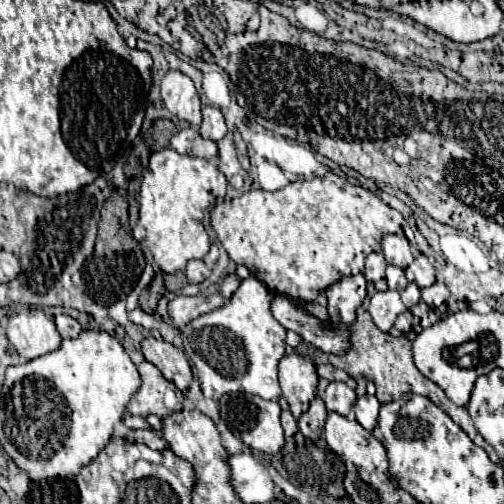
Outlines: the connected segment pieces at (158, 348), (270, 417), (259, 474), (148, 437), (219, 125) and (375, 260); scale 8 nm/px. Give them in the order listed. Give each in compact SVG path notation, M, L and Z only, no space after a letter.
M147 337L141 343L145 359L151 361L167 381L173 381L177 385L177 389L181 389L183 393L189 389L191 381L193 381L193 373L191 373L191 365L187 361L187 355L173 347L171 343L163 341L163 339L155 339L155 337Z
M233 393L221 397L221 419L227 423L233 435L247 443L251 449L267 455L275 455L283 447L283 427L279 423L279 415L281 407L277 401L267 401L249 393Z
M239 453L229 457L231 483L237 491L237 497L245 503L269 503L273 501L273 479L269 471L253 459L249 453Z
M149 429L149 431L127 431L125 441L127 443L143 443L143 445L147 445L151 449L165 449L167 447L161 433L157 433L153 429Z
M207 105L203 107L203 123L199 127L199 133L201 133L201 137L211 139L211 141L219 141L225 137L227 125L217 107L207 107Z
M371 253L367 257L367 261L365 261L365 277L367 277L367 281L375 283L375 281L383 279L385 277L385 267L387 267L385 257L381 253Z

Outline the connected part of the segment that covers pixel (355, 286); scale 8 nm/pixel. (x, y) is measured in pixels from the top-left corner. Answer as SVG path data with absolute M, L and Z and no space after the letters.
M363 274L346 276L333 283L329 289L327 289L327 313L329 313L329 325L322 327L321 321L315 316L312 316L308 312L300 309L297 305L291 305L289 301L283 301L285 297L275 297L271 301L271 311L273 311L273 317L285 327L285 329L291 329L295 331L305 343L317 347L319 351L323 351L325 355L345 355L349 351L349 337L351 337L351 325L355 323L355 317L357 317L357 309L361 307L363 299L365 299L365 277Z

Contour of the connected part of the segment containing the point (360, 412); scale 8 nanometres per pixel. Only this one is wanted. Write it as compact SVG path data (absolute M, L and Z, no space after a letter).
M375 395L357 397L357 401L355 401L355 405L353 405L353 411L355 411L355 419L361 423L363 429L371 431L373 425L377 425L379 407L381 407L381 403L377 401Z

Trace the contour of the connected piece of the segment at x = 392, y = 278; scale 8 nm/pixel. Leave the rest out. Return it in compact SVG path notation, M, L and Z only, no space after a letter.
M389 265L387 267L387 283L389 283L389 289L395 289L395 291L401 291L401 289L405 289L407 287L407 277L405 277L405 273L403 273L403 269L399 269L399 267L393 267L393 265Z

